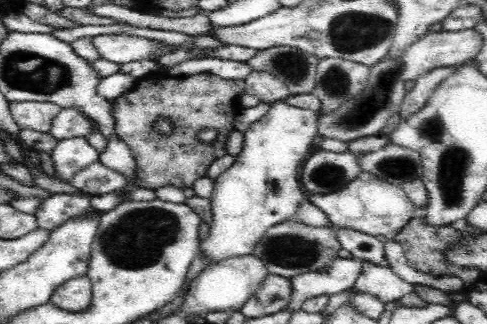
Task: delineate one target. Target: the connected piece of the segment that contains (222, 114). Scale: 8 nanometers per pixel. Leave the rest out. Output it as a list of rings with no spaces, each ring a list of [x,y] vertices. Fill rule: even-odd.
[[[148,74],[139,79],[135,87],[116,99],[105,101],[105,109],[113,116],[113,132],[122,142],[126,143],[136,160],[136,185],[156,191],[164,186],[172,186],[187,190],[196,180],[206,176],[210,163],[226,156],[227,136],[235,129],[234,118],[239,113],[238,96],[245,92],[245,80],[227,80],[218,75],[194,74],[187,77],[159,78],[156,74]],[[158,117],[168,117],[172,123],[172,134],[160,134],[153,124]],[[202,128],[216,130],[216,140],[212,144],[203,144],[196,134]]]

